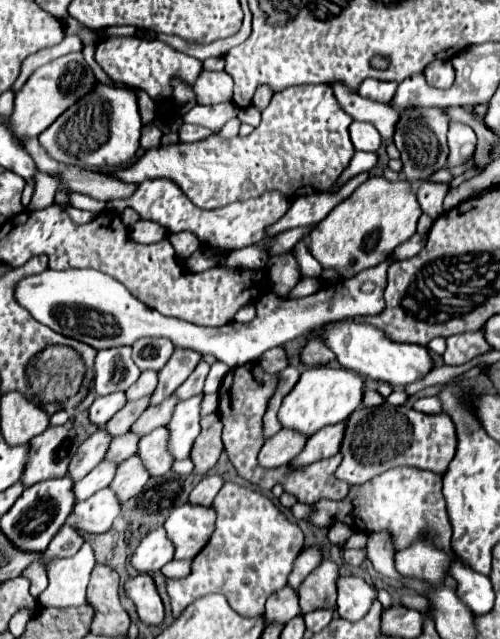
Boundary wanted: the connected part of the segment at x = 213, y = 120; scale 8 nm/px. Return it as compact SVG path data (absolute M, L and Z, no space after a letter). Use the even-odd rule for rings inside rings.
M231 102L225 104L215 104L215 106L193 106L189 110L189 124L197 124L197 126L205 126L211 132L217 132L223 128L225 122L229 122L231 118L235 118L239 112L239 108Z

